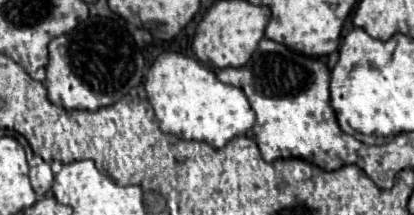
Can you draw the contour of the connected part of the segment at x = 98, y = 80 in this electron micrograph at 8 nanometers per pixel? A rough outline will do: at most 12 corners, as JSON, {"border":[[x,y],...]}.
{"border":[[112,18],[48,44],[44,86],[62,108],[112,106],[144,58]]}

